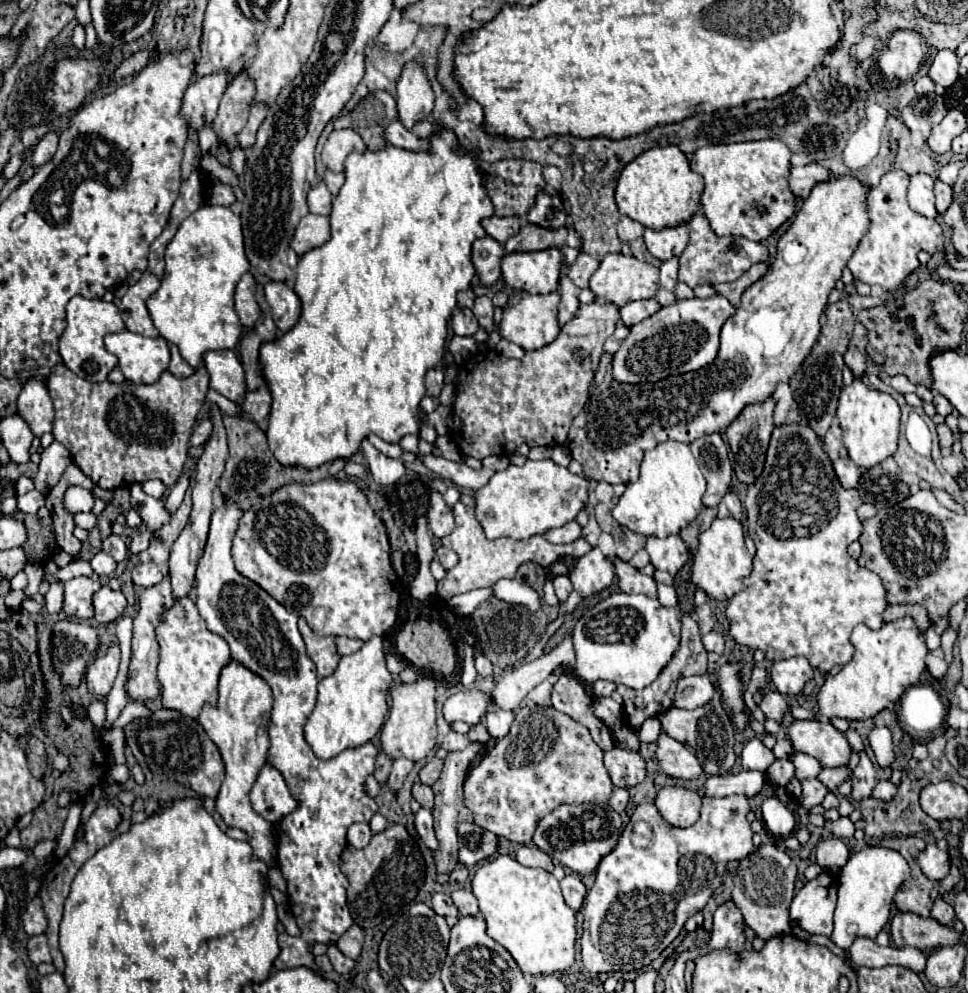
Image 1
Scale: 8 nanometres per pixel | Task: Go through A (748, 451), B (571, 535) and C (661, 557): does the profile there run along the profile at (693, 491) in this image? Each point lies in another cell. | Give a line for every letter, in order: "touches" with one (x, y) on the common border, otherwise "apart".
A: apart
B: apart
C: touches (662, 537)

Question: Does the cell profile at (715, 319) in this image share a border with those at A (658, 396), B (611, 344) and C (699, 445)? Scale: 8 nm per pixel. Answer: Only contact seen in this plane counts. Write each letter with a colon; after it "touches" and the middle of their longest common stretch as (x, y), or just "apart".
A: touches (685, 373)
B: touches (621, 341)
C: apart

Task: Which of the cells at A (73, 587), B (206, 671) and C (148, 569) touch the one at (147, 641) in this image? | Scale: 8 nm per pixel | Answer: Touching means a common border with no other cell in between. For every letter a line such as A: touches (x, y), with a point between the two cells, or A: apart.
A: apart
B: touches (158, 647)
C: touches (155, 584)

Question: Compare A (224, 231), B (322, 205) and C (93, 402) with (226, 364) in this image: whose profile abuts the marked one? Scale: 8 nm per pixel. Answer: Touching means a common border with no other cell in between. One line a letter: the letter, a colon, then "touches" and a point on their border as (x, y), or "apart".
A: touches (216, 350)
B: apart
C: touches (209, 376)

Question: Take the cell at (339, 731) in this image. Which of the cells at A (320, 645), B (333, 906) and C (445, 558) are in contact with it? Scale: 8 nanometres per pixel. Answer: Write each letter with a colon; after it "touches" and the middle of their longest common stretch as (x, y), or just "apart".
A: touches (333, 671)
B: touches (309, 744)
C: apart

